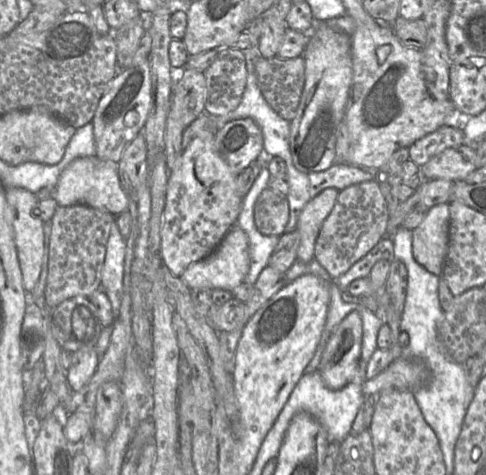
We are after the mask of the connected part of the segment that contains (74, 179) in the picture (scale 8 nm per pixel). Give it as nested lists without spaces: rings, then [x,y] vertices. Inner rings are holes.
[[[96,156],[80,157],[72,161],[60,174],[55,186],[54,199],[59,206],[87,205],[113,215],[128,211],[130,199],[122,188],[118,165]]]

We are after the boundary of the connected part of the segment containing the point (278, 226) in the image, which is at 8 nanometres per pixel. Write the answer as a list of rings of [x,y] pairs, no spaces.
[[[265,189],[254,205],[254,222],[258,231],[267,236],[280,237],[289,221],[289,203],[286,195]]]

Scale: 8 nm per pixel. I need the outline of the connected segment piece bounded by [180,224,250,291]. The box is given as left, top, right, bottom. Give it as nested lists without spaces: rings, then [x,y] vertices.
[[[235,224],[222,239],[218,247],[206,258],[191,264],[180,276],[191,289],[207,288],[233,291],[246,277],[250,266],[249,240],[246,233]]]

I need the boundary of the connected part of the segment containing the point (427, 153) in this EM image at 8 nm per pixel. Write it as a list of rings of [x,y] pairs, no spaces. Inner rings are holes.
[[[451,125],[441,126],[409,147],[409,159],[421,167],[444,150],[462,144],[465,144],[463,130]]]

